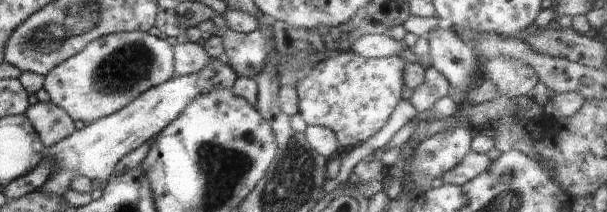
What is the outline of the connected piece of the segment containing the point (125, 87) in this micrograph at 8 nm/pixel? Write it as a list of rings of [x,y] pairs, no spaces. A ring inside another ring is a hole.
[[[148,32],[112,33],[92,41],[84,50],[55,66],[43,86],[51,102],[63,108],[73,121],[98,121],[117,113],[153,86],[172,79],[173,46]]]

